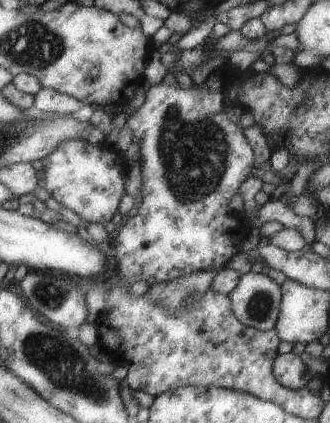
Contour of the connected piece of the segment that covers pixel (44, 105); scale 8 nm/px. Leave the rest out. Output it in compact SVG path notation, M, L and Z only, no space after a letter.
M43 87L33 98L38 110L71 115L78 121L91 121L91 117L97 109L95 105L81 102L72 96L46 87Z

